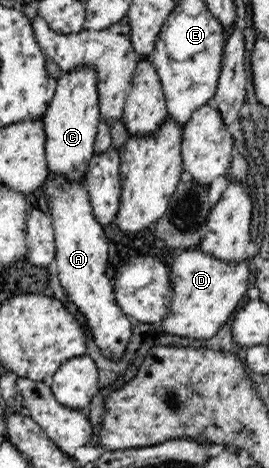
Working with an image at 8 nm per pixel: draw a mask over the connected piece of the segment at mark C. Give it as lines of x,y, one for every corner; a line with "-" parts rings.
85,65
73,67
69,71
65,71
57,79
55,96
48,105
47,112
43,117
46,133
46,161
50,173
56,173
63,177
70,177
72,181
84,179
88,162
94,157
94,143
101,121
101,109
99,107
99,91
98,91
97,69

